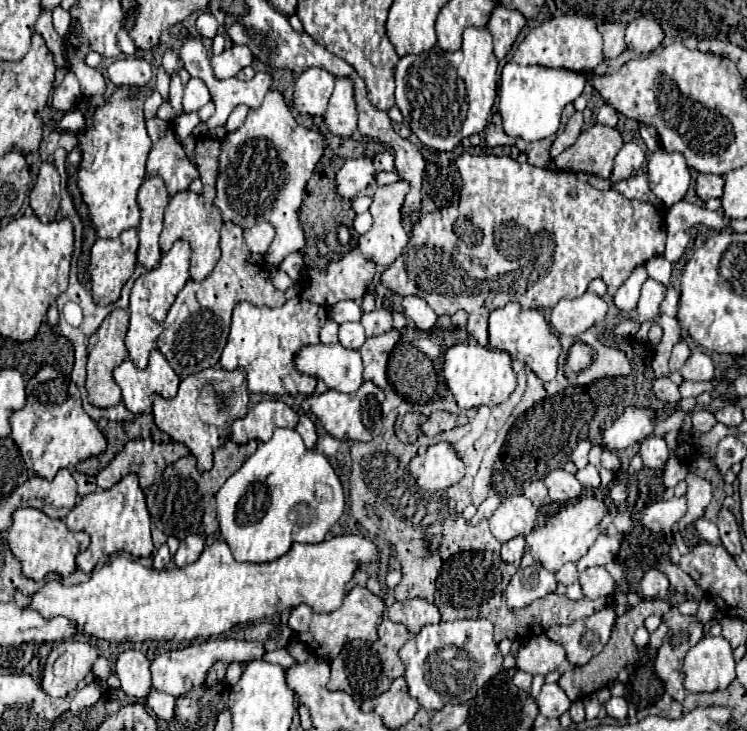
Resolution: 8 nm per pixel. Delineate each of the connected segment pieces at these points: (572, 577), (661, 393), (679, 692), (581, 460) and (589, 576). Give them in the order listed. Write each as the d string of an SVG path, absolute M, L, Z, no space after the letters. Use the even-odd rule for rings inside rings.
M566 563L558 573L556 573L556 581L562 585L572 585L578 581L578 569L574 563Z
M660 377L654 381L654 395L666 403L676 403L680 399L678 385L672 383L668 377Z
M672 607L662 621L668 625L668 633L664 635L664 641L656 655L656 675L662 679L666 691L676 701L684 701L686 689L682 685L682 659L690 647L694 647L702 635L704 625L696 621L694 615L682 615L678 607Z
M580 441L578 447L572 451L572 457L570 461L578 467L578 469L584 469L588 465L588 451L590 451L592 443L590 441Z
M588 567L580 573L580 585L586 599L608 597L614 591L614 579L604 567Z

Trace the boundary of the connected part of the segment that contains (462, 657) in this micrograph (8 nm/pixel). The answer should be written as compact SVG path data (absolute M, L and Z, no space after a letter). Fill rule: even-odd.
M488 619L440 621L426 625L418 635L406 641L400 649L400 659L406 667L406 683L410 697L428 711L440 711L444 705L462 705L470 701L476 691L502 669L502 653L492 637L492 623Z

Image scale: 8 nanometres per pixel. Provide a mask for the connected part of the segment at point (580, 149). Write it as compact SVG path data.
M590 125L580 133L574 145L554 159L554 163L562 171L590 171L600 177L608 177L612 173L614 157L622 145L624 141L618 129Z

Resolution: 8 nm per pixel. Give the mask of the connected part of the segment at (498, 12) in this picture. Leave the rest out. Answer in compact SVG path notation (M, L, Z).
M496 7L492 11L492 17L486 25L486 29L492 33L492 39L494 39L494 55L498 59L502 59L512 43L516 41L518 33L522 31L526 19L520 11L514 11L514 9L506 9L506 7Z

